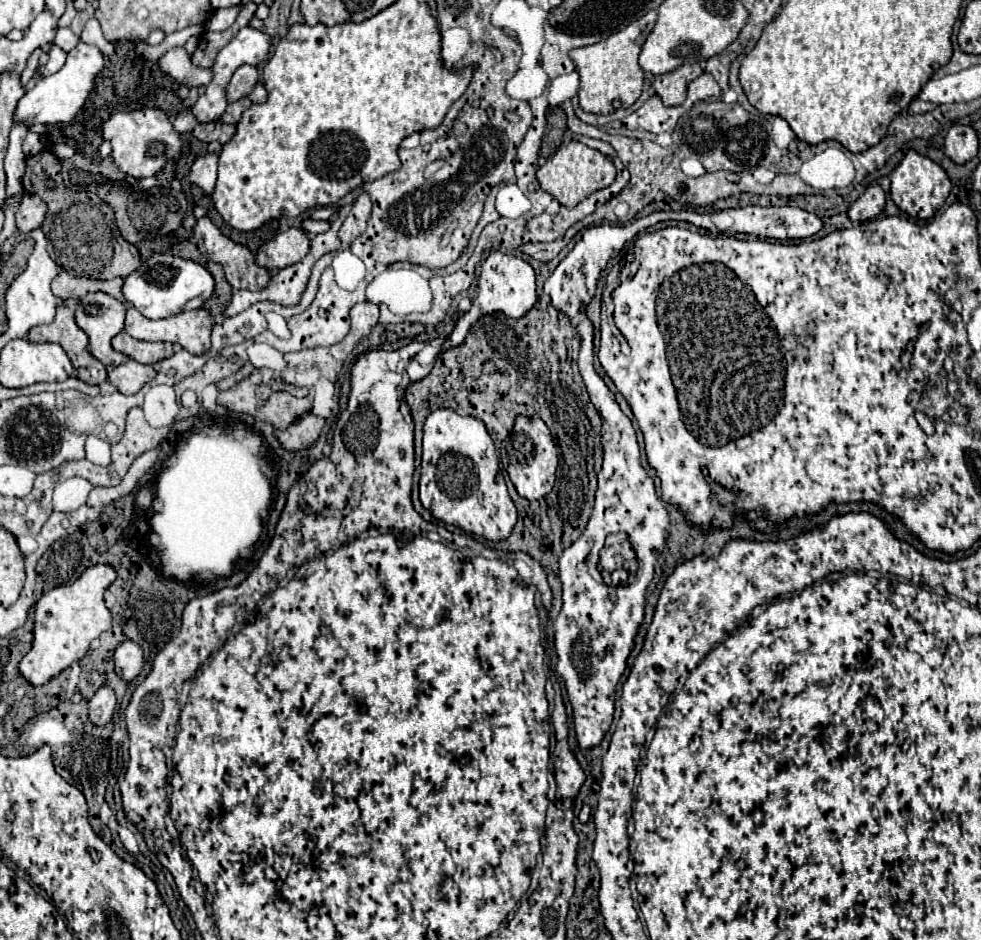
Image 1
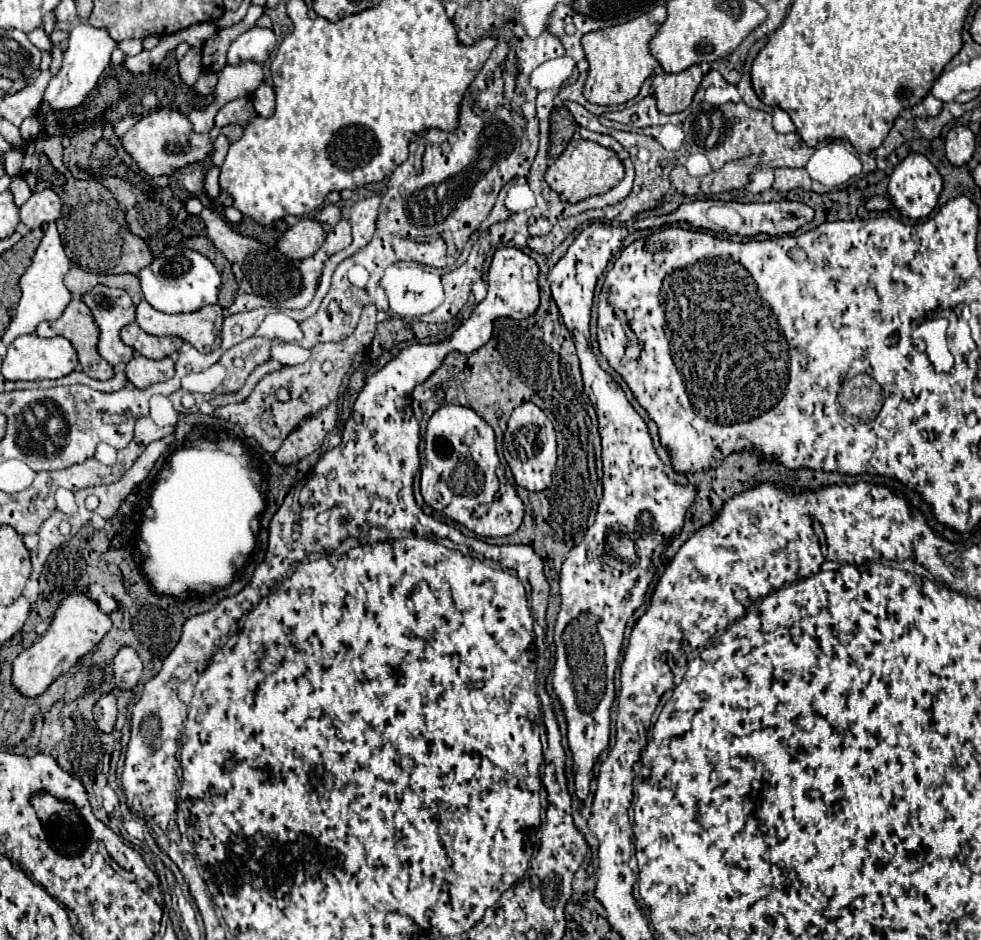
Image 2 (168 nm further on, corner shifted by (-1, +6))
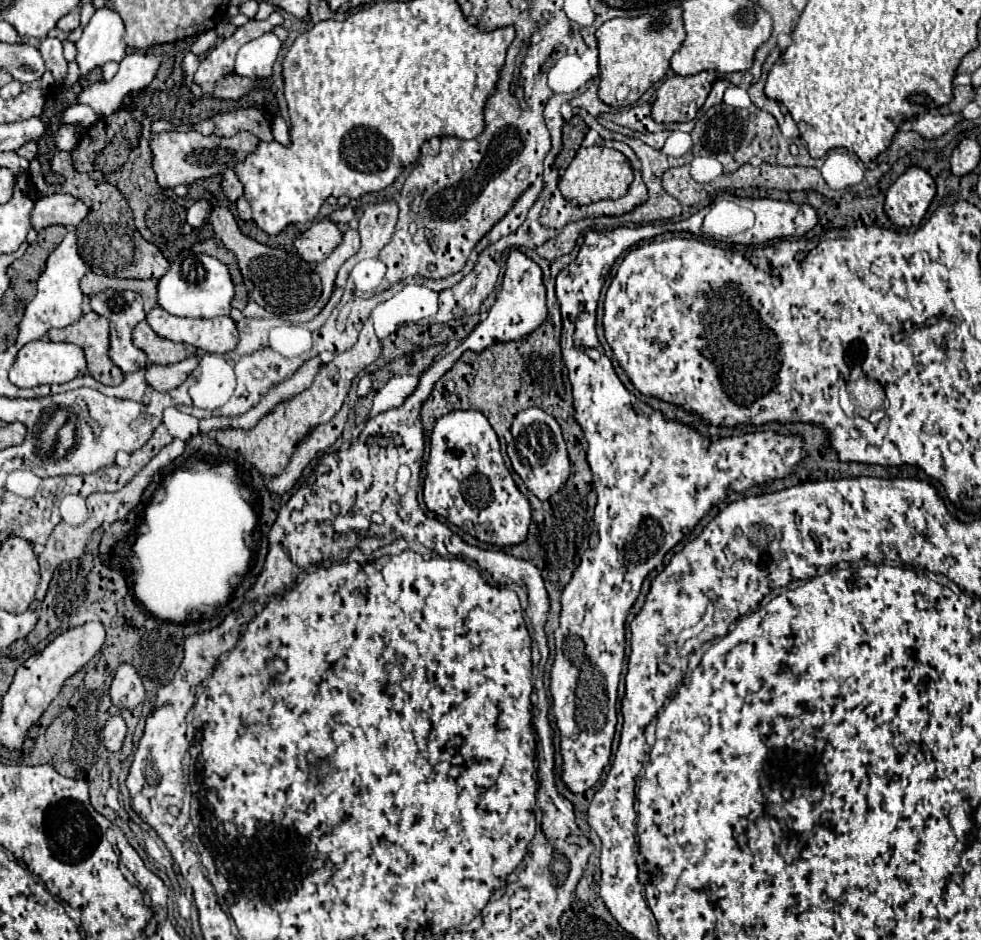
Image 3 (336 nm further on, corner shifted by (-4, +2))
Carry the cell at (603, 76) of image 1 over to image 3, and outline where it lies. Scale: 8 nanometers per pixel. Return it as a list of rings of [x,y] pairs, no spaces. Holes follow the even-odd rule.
[[[681,8],[654,9],[639,18],[613,18],[595,32],[599,48],[599,100],[615,108],[633,106],[643,92],[665,78],[673,52],[683,42]]]

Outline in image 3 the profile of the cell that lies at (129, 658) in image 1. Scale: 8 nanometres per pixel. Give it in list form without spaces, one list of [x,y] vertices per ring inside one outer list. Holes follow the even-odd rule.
[[[121,664],[111,682],[111,700],[119,708],[135,708],[145,700],[143,680],[131,664]]]

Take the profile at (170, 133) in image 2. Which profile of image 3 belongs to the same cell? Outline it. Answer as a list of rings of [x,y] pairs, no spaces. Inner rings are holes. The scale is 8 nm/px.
[[[193,128],[187,132],[159,132],[151,136],[149,148],[153,154],[153,172],[157,176],[159,186],[163,188],[175,188],[179,184],[193,184],[199,178],[221,174],[225,168],[233,168],[237,162],[247,156],[247,152],[255,150],[255,144],[259,140],[249,132],[237,132],[231,138],[219,138],[211,134],[209,138],[201,136],[201,132],[195,132]]]

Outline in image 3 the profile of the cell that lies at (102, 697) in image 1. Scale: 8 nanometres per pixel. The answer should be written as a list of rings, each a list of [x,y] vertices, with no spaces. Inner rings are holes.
[[[115,714],[107,720],[107,724],[103,728],[103,742],[105,742],[109,752],[119,752],[121,750],[125,732],[127,732],[127,726],[125,726],[125,720],[123,720],[121,714]]]

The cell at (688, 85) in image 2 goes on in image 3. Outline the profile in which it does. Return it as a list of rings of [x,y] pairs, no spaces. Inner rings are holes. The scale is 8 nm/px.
[[[705,72],[685,78],[671,76],[659,86],[651,116],[655,122],[687,122],[695,118],[709,90],[711,84],[707,82]]]

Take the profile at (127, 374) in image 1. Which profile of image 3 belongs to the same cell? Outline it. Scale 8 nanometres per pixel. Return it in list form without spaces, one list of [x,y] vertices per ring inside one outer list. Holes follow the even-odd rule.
[[[189,356],[177,364],[169,364],[169,366],[157,366],[157,364],[149,364],[147,366],[147,384],[157,390],[157,392],[169,392],[173,388],[177,388],[179,384],[185,382],[185,378],[197,368],[197,356]]]

